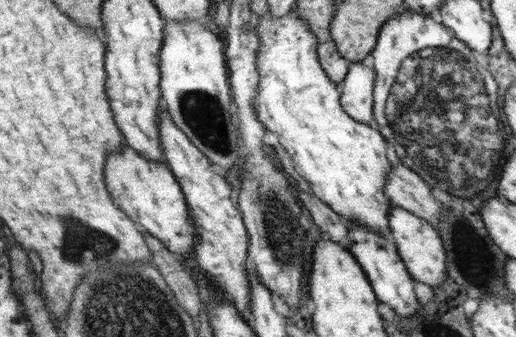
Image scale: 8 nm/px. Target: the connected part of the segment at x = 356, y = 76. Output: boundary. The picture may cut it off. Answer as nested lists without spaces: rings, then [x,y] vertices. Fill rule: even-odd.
[[[352,63],[340,87],[342,108],[358,122],[378,129],[374,118],[374,81],[376,72],[363,63]]]

